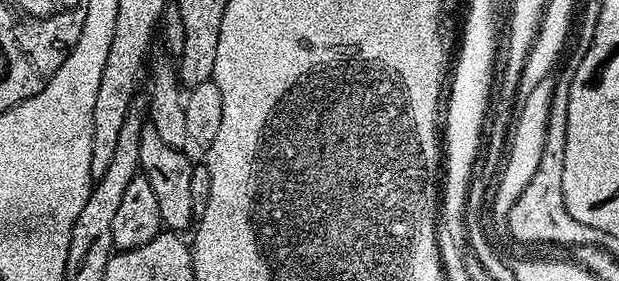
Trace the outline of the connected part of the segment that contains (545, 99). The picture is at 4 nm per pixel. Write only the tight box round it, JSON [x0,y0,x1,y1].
[489,76,555,222]

